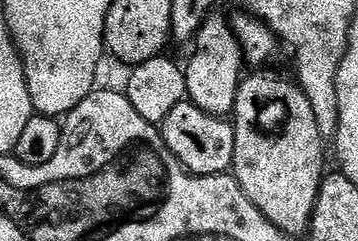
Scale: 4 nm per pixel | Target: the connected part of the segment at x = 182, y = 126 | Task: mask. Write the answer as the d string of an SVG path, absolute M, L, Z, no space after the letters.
M185 100L178 104L178 108L170 111L170 116L159 123L159 128L162 140L166 140L166 148L174 152L174 156L190 173L214 176L231 171L234 160L234 125L227 117L219 118L210 112L202 112L202 108Z

